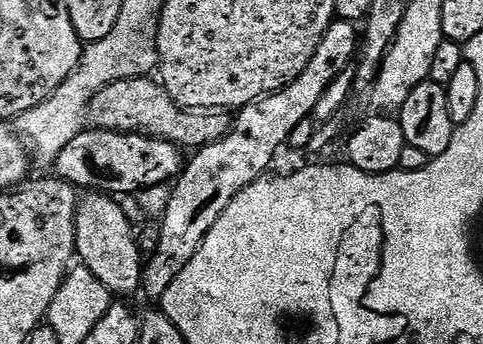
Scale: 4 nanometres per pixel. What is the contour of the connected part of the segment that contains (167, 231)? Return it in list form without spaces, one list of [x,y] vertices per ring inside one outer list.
[[[338,18],[332,20],[329,30],[325,30],[325,38],[321,38],[321,46],[317,46],[317,54],[313,54],[309,66],[305,66],[305,70],[301,70],[301,74],[293,82],[289,82],[289,86],[285,86],[279,92],[263,96],[260,100],[249,102],[245,107],[238,109],[230,132],[227,132],[217,142],[198,149],[192,155],[195,157],[192,160],[190,157],[184,163],[183,171],[179,173],[170,189],[168,206],[161,217],[160,244],[145,260],[141,285],[142,295],[147,295],[155,302],[162,301],[165,290],[169,290],[169,286],[173,286],[177,274],[181,274],[181,270],[185,270],[187,263],[195,257],[201,242],[209,234],[213,222],[217,222],[217,218],[221,218],[225,206],[229,206],[229,202],[233,202],[233,198],[245,186],[264,179],[268,175],[267,167],[274,162],[279,147],[282,149],[286,145],[289,134],[303,120],[312,117],[317,102],[321,99],[321,94],[325,94],[325,90],[329,90],[329,86],[337,78],[337,74],[346,72],[352,67],[357,56],[360,39],[360,33],[352,21]]]

